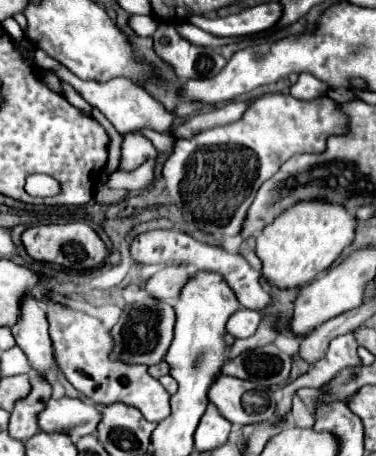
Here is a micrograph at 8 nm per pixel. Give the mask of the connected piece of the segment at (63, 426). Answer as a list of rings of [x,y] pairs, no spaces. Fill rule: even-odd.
[[[61,398],[47,400],[45,408],[37,414],[37,424],[41,432],[65,432],[69,434],[73,428],[81,428],[81,434],[95,432],[95,424],[99,422],[99,406],[89,406],[79,398]]]

